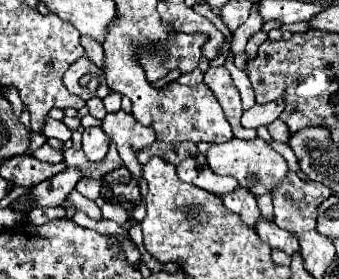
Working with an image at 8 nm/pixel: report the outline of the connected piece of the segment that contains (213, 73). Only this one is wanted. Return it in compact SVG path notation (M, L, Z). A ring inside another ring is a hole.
M210 67L204 73L204 83L214 91L216 99L220 101L228 123L232 125L232 133L238 139L256 139L254 129L244 129L240 125L240 115L242 115L242 103L240 103L240 93L232 83L232 77L226 67Z

